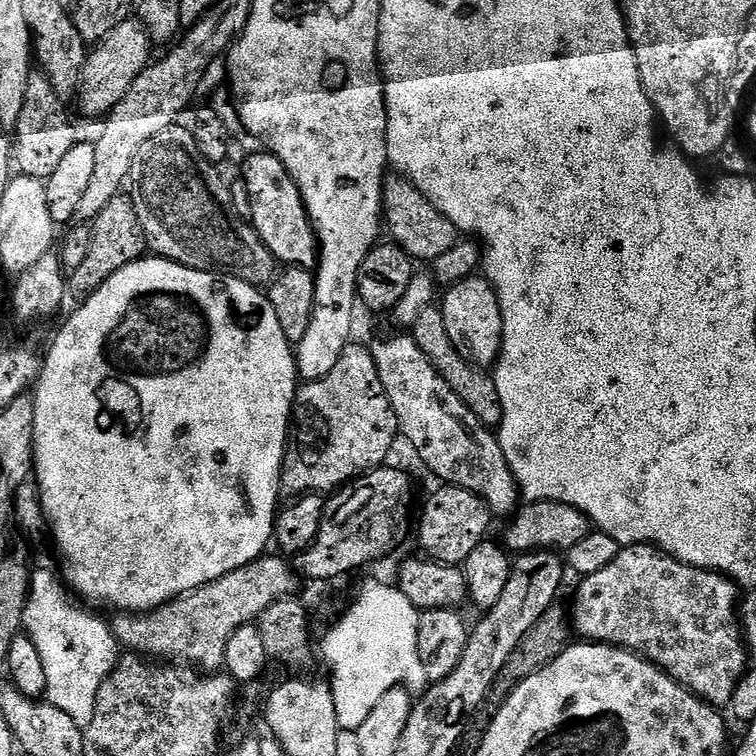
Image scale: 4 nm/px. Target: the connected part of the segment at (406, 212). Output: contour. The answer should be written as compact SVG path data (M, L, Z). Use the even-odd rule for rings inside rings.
M403 178L389 179L384 185L384 214L386 228L392 231L391 239L399 244L411 256L413 261L433 262L446 254L458 241L458 229L450 218L438 211L435 204L412 184Z

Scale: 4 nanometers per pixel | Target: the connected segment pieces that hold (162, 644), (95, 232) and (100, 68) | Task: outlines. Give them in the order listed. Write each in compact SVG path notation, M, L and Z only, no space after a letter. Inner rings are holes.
M265 554L198 590L176 597L161 608L139 614L113 615L111 631L120 646L128 647L129 653L159 658L164 662L183 662L188 666L201 664L204 670L215 669L212 668L215 664L220 666L224 663L224 647L234 630L259 621L263 612L274 606L274 602L297 591L297 573L294 568L292 573L288 564L291 563L279 555Z
M127 195L115 196L99 212L95 220L90 224L91 236L89 238L89 253L83 259L82 264L70 272L66 283L71 295L77 296L77 301L87 300L102 282L106 282L122 266L130 266L134 261L141 259L146 252L146 241L144 239L144 227L140 225L140 219L136 213L136 207L132 205Z
M125 18L118 26L114 26L109 36L104 37L98 46L89 51L78 100L84 103L84 108L90 115L103 117L112 111L115 104L122 102L126 90L130 90L138 74L142 74L142 70L150 63L148 44L150 45L150 37L143 24L135 18Z

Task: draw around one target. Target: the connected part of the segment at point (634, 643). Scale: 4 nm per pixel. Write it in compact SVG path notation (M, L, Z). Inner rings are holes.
M633 544L621 547L620 553L598 574L590 574L579 581L580 589L576 592L576 612L574 608L574 628L581 632L583 639L597 644L610 644L617 648L627 648L629 652L636 653L637 656L653 663L662 672L668 673L676 683L688 689L693 696L700 697L706 704L713 706L731 705L732 695L741 679L748 670L750 658L747 647L744 645L744 638L739 627L736 627L738 620L738 597L736 598L737 583L729 577L711 571L707 568L692 568L688 564L682 563L676 557L668 555L667 552L650 544Z

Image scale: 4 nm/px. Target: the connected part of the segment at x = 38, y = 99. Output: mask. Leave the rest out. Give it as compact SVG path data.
M33 74L29 78L25 106L20 120L14 126L14 168L19 175L47 181L48 176L54 174L54 169L62 163L62 158L66 158L66 153L77 144L78 136L64 108L65 101L55 92L46 75Z

